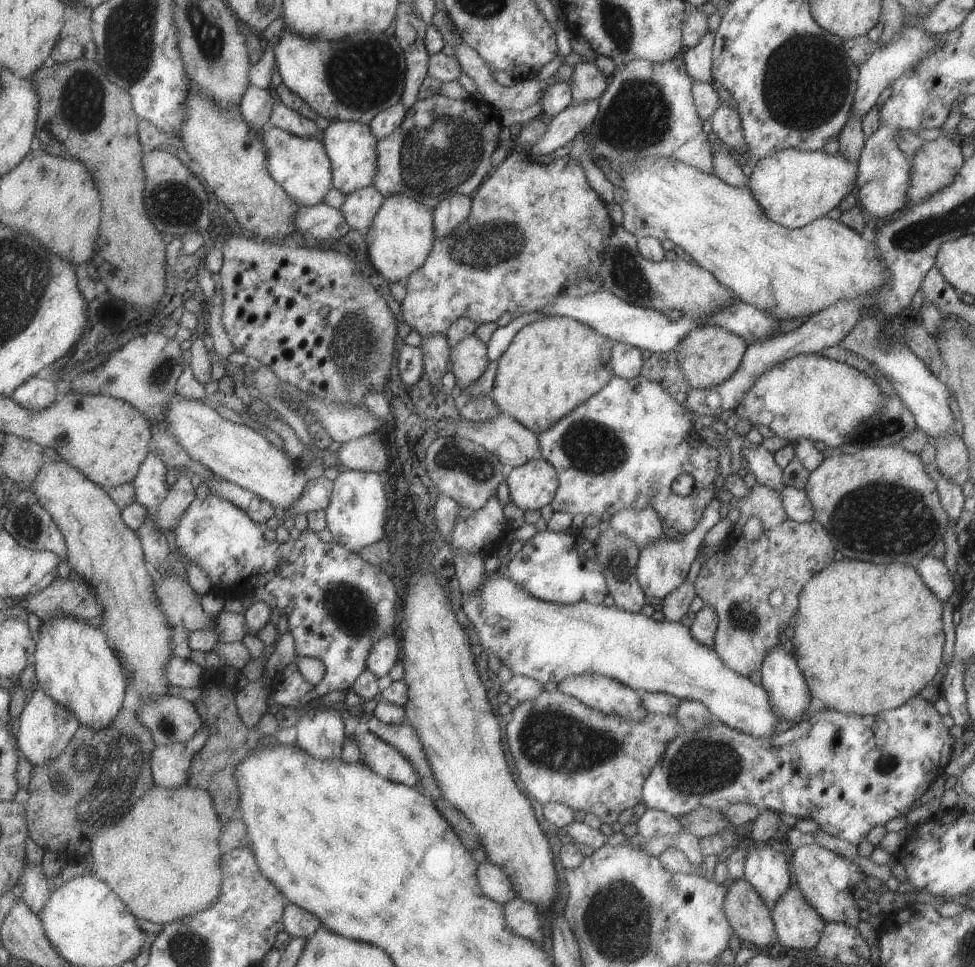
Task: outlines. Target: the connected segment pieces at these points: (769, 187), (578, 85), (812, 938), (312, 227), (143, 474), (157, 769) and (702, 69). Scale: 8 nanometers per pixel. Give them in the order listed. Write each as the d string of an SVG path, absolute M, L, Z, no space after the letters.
M788 148L758 159L748 176L748 184L745 187L769 220L788 229L798 229L816 218L825 217L832 208L837 207L841 198L854 190L856 174L857 165L845 160L838 152L828 155L820 150L800 151Z
M582 62L573 66L568 85L575 102L593 100L605 89L609 78L605 78L593 63Z
M789 886L769 909L781 946L811 950L819 942L826 923L797 887Z
M325 202L312 207L300 206L300 209L294 214L294 228L295 231L299 230L308 240L338 240L350 230L342 212L339 209L330 207Z
M149 451L131 482L134 502L142 504L149 512L157 508L168 493L165 473L169 470L155 453Z
M205 724L186 743L156 745L150 758L150 771L157 787L179 788L188 784L188 770L195 753L206 743Z
M713 32L705 33L697 46L688 48L683 52L682 59L687 74L693 81L713 84L711 72L713 35Z

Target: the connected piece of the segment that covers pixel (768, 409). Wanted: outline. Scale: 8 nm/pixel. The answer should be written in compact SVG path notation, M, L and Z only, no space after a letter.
M815 353L802 354L764 371L736 404L733 413L738 419L749 420L754 428L757 424L767 426L774 436L787 443L798 438L821 440L825 446L839 451L849 449L847 438L851 438L859 424L882 410L884 396L869 376L847 363L819 358Z

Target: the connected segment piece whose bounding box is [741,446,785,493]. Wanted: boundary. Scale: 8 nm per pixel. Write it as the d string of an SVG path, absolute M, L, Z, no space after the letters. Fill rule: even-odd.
M762 446L741 453L747 463L748 472L754 476L756 484L773 489L778 493L785 486L782 481L782 469L773 461L773 454Z

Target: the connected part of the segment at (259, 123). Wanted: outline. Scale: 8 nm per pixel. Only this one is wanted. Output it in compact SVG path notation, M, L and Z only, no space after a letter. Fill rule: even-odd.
M249 85L243 93L238 109L246 125L255 133L261 133L262 126L269 120L273 105L268 89Z

